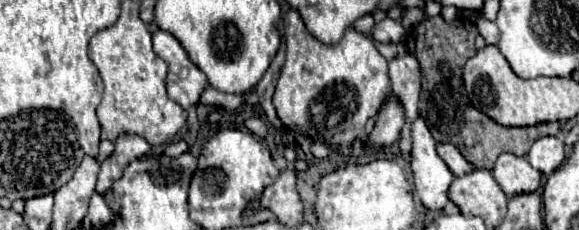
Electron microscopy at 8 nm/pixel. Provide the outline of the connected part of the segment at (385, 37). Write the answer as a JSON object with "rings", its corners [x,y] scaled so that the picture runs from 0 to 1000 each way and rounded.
{"rings":[[[667,74],[653,109],[646,109],[642,161],[660,187],[694,187],[701,170],[701,126],[687,91]]]}

